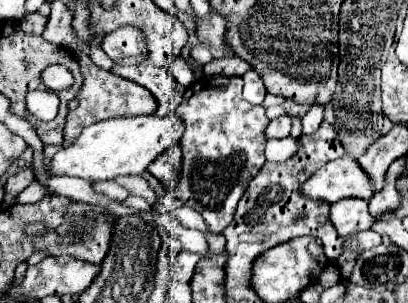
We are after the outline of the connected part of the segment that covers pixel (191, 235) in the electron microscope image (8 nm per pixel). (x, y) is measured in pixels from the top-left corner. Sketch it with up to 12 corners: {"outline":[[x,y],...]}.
{"outline":[[179,224],[175,236],[183,248],[209,256],[205,232]]}

